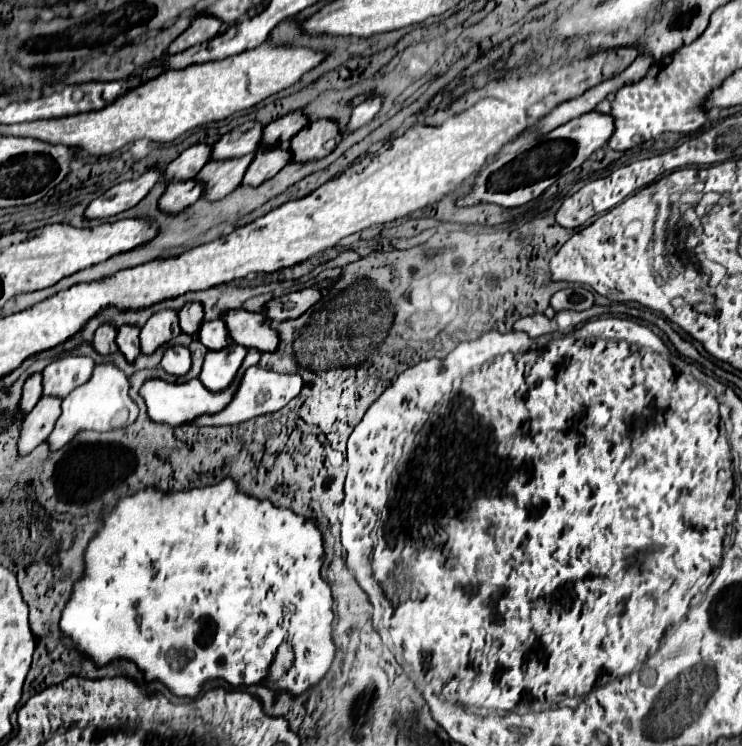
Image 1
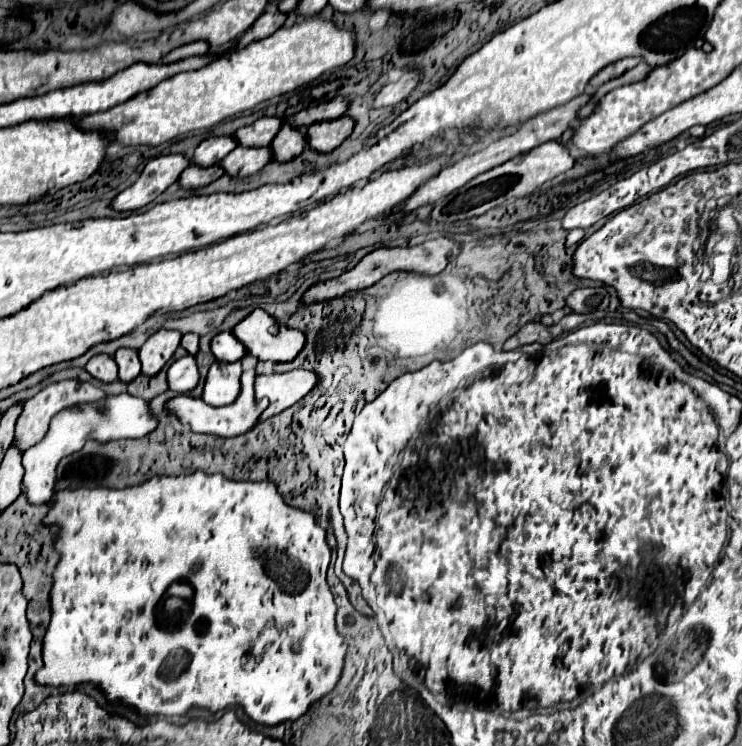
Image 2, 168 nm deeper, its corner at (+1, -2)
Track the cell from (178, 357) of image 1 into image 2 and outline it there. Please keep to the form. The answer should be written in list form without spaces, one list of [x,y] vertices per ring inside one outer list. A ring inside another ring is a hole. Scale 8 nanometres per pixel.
[[[183,356],[175,360],[167,372],[167,380],[169,380],[169,388],[177,394],[185,394],[193,390],[199,382],[199,370],[197,370],[195,358]]]

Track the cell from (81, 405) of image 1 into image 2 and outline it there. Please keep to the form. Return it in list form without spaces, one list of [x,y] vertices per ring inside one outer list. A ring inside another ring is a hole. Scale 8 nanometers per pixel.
[[[131,394],[107,396],[105,400],[101,400],[101,406],[105,408],[103,412],[95,408],[67,408],[67,412],[59,412],[51,420],[45,440],[41,440],[41,444],[35,444],[33,448],[29,448],[29,452],[23,454],[23,468],[25,468],[23,492],[27,496],[27,502],[33,506],[51,504],[41,524],[49,528],[57,526],[57,534],[53,536],[53,548],[61,556],[53,570],[53,586],[49,592],[51,622],[43,636],[43,650],[41,650],[43,668],[35,674],[37,684],[67,686],[67,684],[91,682],[95,688],[99,688],[105,694],[109,704],[117,702],[121,706],[127,706],[143,718],[149,718],[155,714],[185,716],[191,708],[205,708],[211,714],[215,714],[217,710],[223,710],[227,706],[237,706],[239,698],[243,698],[241,708],[249,718],[253,718],[253,722],[259,722],[265,726],[279,726],[285,722],[299,720],[317,700],[327,696],[337,686],[341,678],[341,670],[343,670],[343,660],[347,654],[347,644],[335,628],[337,606],[333,602],[333,594],[325,580],[327,566],[331,560],[331,546],[327,544],[326,531],[315,522],[313,514],[287,506],[273,482],[237,482],[237,480],[225,478],[221,473],[193,472],[187,476],[155,476],[143,484],[117,490],[79,488],[56,491],[57,474],[55,472],[57,472],[59,460],[69,454],[79,452],[87,440],[105,444],[105,442],[121,440],[121,438],[143,438],[149,432],[153,432],[159,424],[149,404]],[[293,642],[301,642],[299,654],[291,650]],[[173,652],[179,652],[179,660],[171,660],[171,664],[165,664],[165,660]]]

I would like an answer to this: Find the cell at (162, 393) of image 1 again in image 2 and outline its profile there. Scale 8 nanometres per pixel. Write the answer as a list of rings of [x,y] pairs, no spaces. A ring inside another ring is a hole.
[[[249,370],[249,372],[243,372],[241,376],[241,394],[239,398],[229,404],[229,406],[223,406],[223,408],[211,408],[209,404],[205,404],[203,400],[199,398],[191,398],[191,396],[175,396],[173,400],[167,402],[167,408],[171,414],[175,414],[183,424],[189,424],[193,432],[199,432],[199,434],[215,434],[215,436],[241,436],[245,432],[249,432],[261,412],[267,408],[263,402],[257,402],[255,400],[255,394],[253,394],[253,382],[255,382],[255,374]]]

